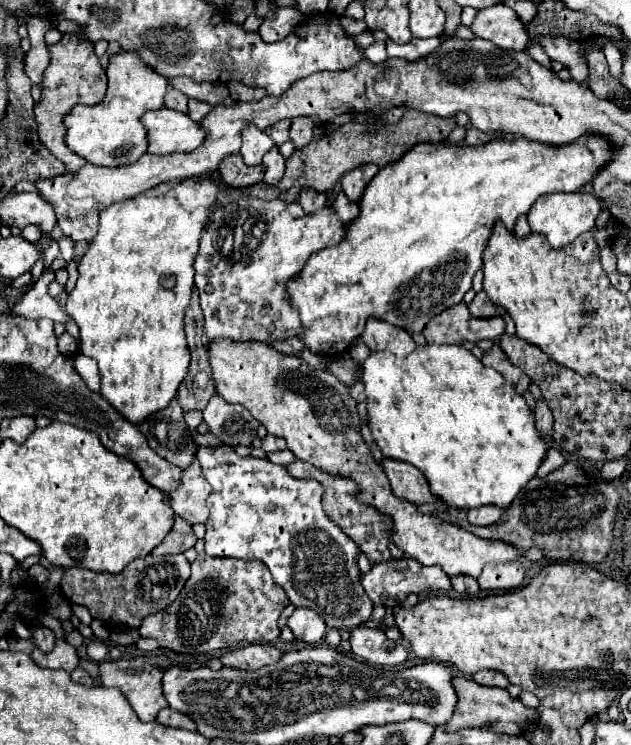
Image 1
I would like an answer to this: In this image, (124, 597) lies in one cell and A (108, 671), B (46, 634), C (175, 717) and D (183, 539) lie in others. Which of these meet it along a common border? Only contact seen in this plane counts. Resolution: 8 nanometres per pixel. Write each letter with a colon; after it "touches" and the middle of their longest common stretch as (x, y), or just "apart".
A: apart
B: apart
C: apart
D: touches (167, 554)

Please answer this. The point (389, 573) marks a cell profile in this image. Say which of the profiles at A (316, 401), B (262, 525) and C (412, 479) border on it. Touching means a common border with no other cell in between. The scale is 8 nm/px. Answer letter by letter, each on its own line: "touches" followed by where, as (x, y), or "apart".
A: touches (433, 564)
B: touches (365, 591)
C: apart

